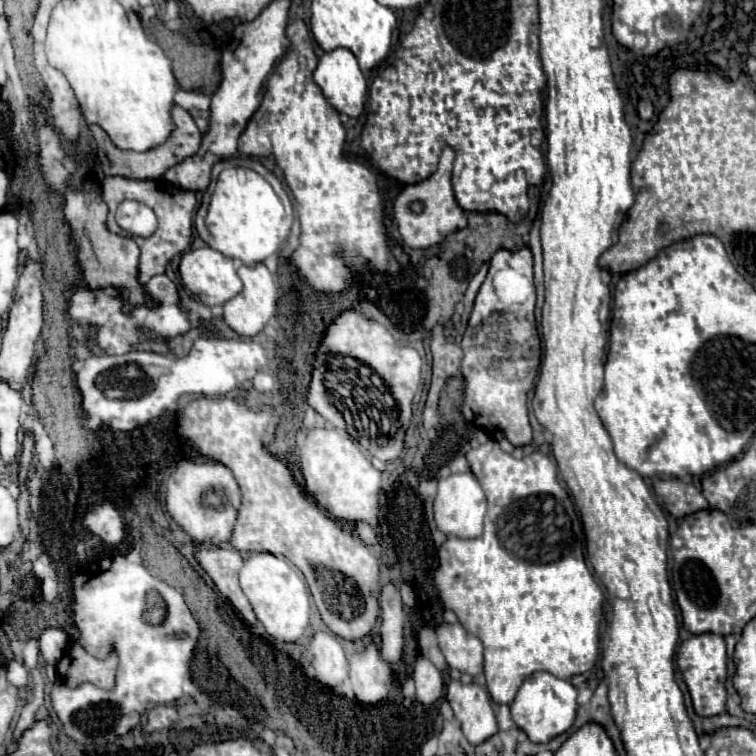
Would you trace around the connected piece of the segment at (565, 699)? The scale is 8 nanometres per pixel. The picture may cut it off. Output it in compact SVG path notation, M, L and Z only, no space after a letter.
M540 671L540 673L530 675L522 683L514 703L510 705L510 713L512 713L514 723L530 737L530 741L544 745L574 725L574 717L578 709L576 697L578 697L578 691L568 679L558 679L550 673Z

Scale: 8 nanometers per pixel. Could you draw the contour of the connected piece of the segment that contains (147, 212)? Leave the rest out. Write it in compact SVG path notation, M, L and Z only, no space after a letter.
M122 201L116 211L116 221L128 233L138 237L150 237L158 225L154 211L138 201Z

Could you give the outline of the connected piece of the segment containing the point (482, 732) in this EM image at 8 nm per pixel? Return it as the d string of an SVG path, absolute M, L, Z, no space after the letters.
M452 679L446 689L446 699L472 745L486 741L498 731L492 699L484 687Z

